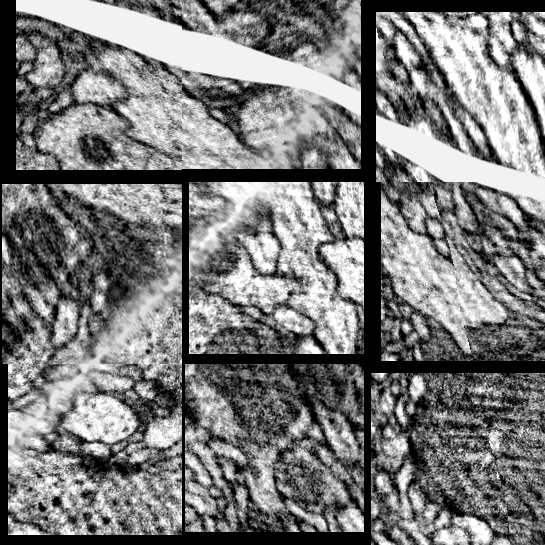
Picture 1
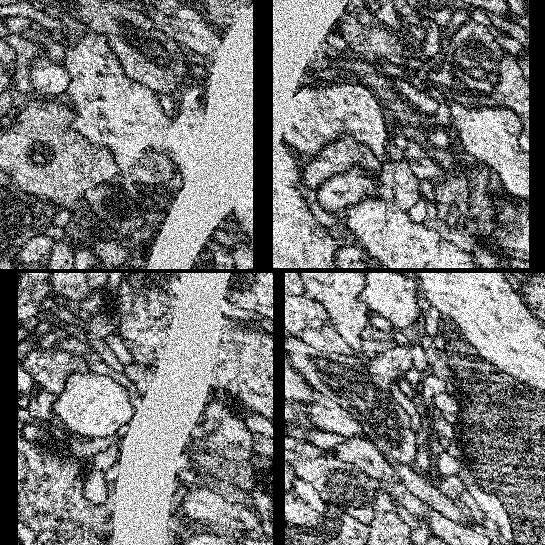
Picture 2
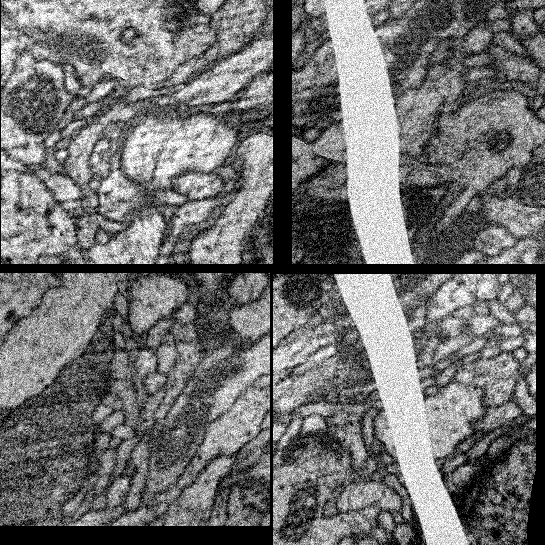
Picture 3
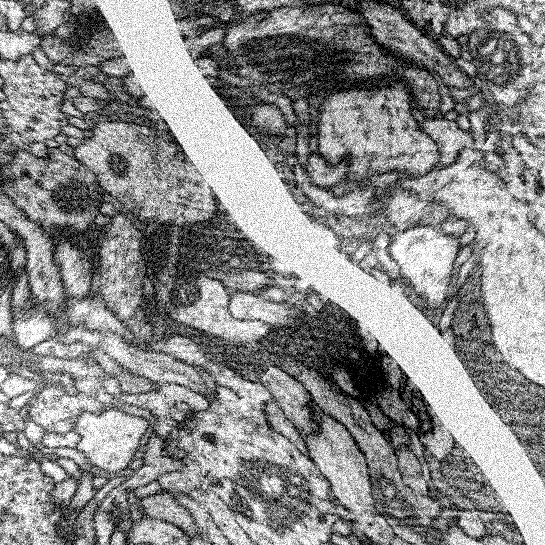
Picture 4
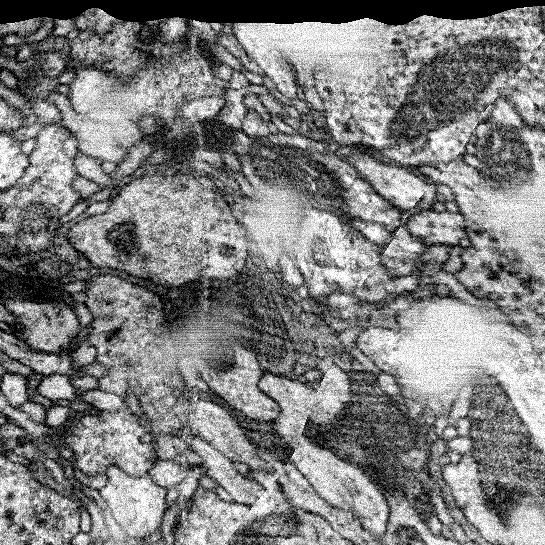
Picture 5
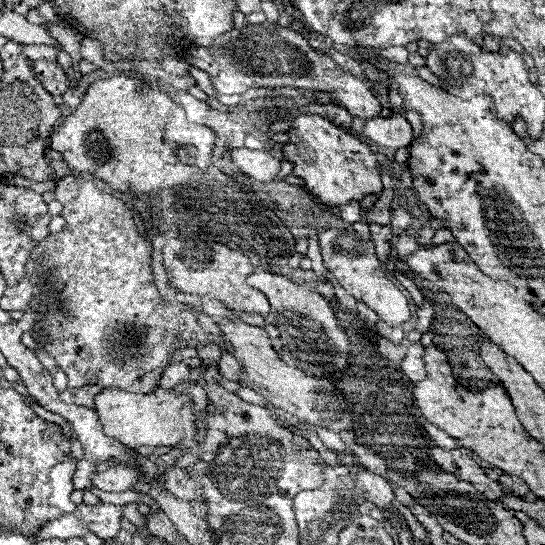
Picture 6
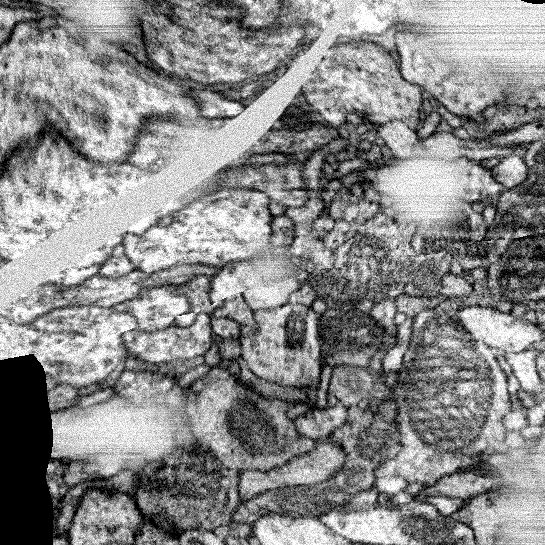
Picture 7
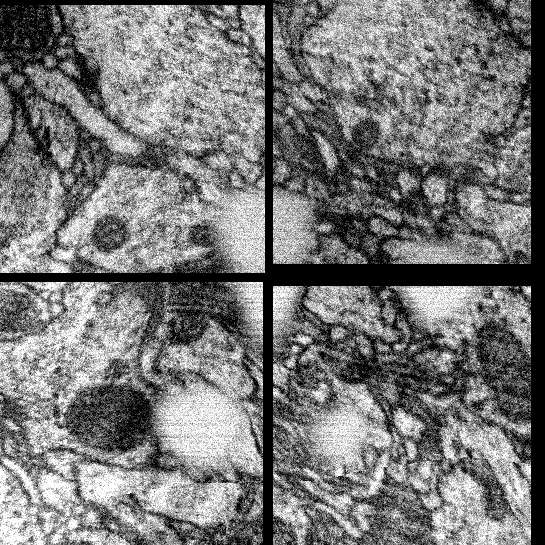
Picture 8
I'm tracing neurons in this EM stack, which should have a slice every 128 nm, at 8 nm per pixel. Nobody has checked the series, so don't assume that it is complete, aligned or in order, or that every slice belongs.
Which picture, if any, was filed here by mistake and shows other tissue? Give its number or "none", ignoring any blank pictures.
7

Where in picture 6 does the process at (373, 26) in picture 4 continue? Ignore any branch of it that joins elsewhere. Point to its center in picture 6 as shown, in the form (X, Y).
(511, 213)

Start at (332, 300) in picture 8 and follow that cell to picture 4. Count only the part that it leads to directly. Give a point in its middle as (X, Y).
(379, 127)

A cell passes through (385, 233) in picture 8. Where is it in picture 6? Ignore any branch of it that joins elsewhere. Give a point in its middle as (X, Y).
(262, 56)

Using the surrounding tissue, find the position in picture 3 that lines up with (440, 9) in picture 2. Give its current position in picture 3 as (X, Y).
(99, 37)

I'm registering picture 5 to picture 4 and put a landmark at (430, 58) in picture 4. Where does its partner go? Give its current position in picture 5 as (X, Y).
(398, 179)

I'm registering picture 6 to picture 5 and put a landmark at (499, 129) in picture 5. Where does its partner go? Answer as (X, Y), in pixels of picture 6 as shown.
(445, 36)

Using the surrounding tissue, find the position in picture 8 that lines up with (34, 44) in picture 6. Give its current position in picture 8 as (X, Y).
(54, 89)

